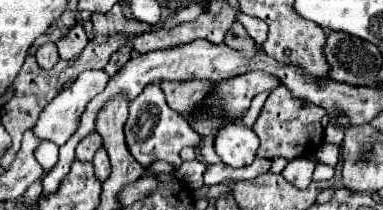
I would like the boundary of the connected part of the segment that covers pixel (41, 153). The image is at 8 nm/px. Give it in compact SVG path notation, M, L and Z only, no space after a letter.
M41 142L41 146L37 146L35 150L35 158L37 162L41 162L41 168L43 168L43 176L57 164L57 154L59 154L59 146L55 146L53 142Z

